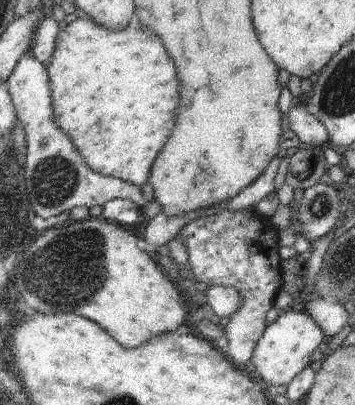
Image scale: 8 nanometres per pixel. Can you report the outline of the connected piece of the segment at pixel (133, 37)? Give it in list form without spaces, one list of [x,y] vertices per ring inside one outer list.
[[[89,16],[77,18],[58,33],[46,70],[51,84],[55,124],[73,140],[85,164],[103,176],[111,176],[138,188],[149,182],[155,158],[175,126],[179,102],[177,72],[161,40],[134,22],[125,28],[109,30]]]

